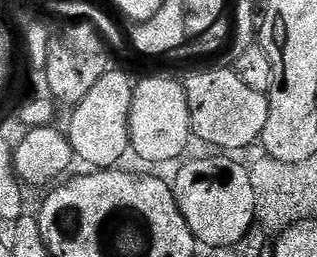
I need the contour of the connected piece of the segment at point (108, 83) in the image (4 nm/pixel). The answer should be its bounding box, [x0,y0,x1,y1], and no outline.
[66,68,134,168]

